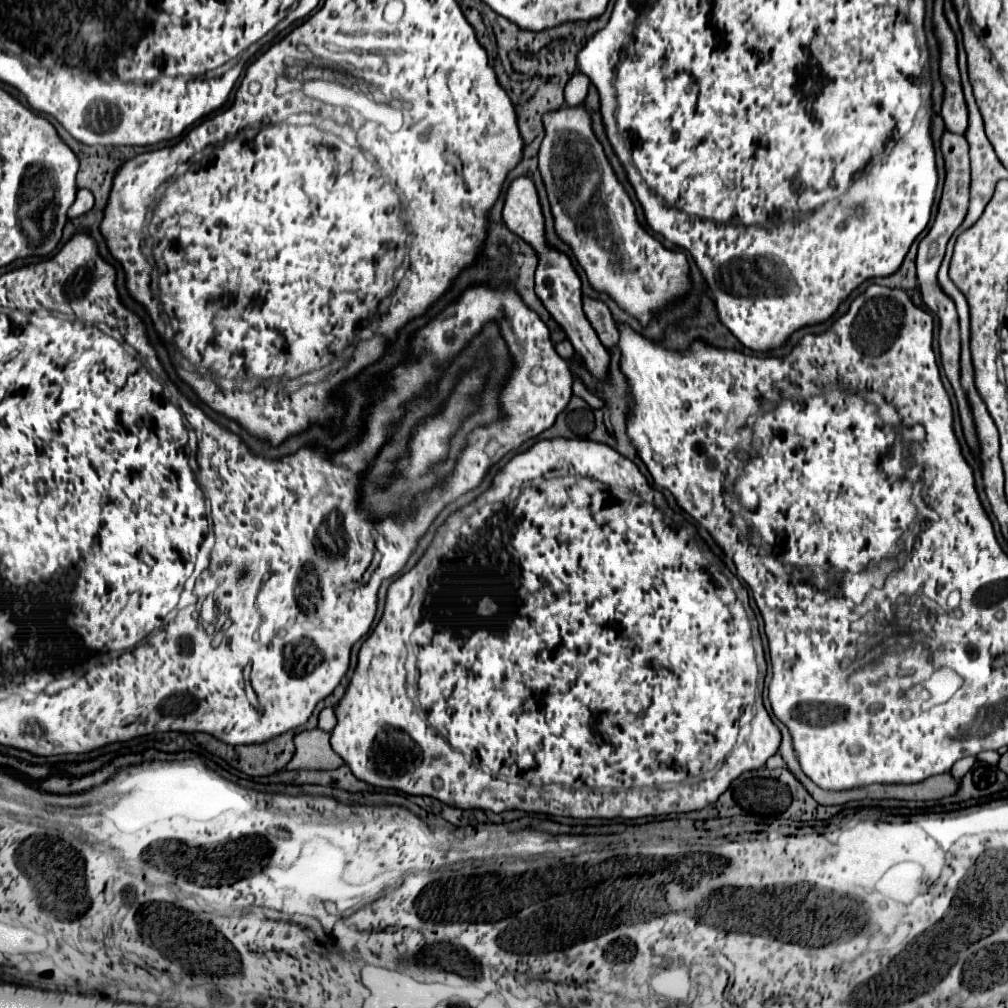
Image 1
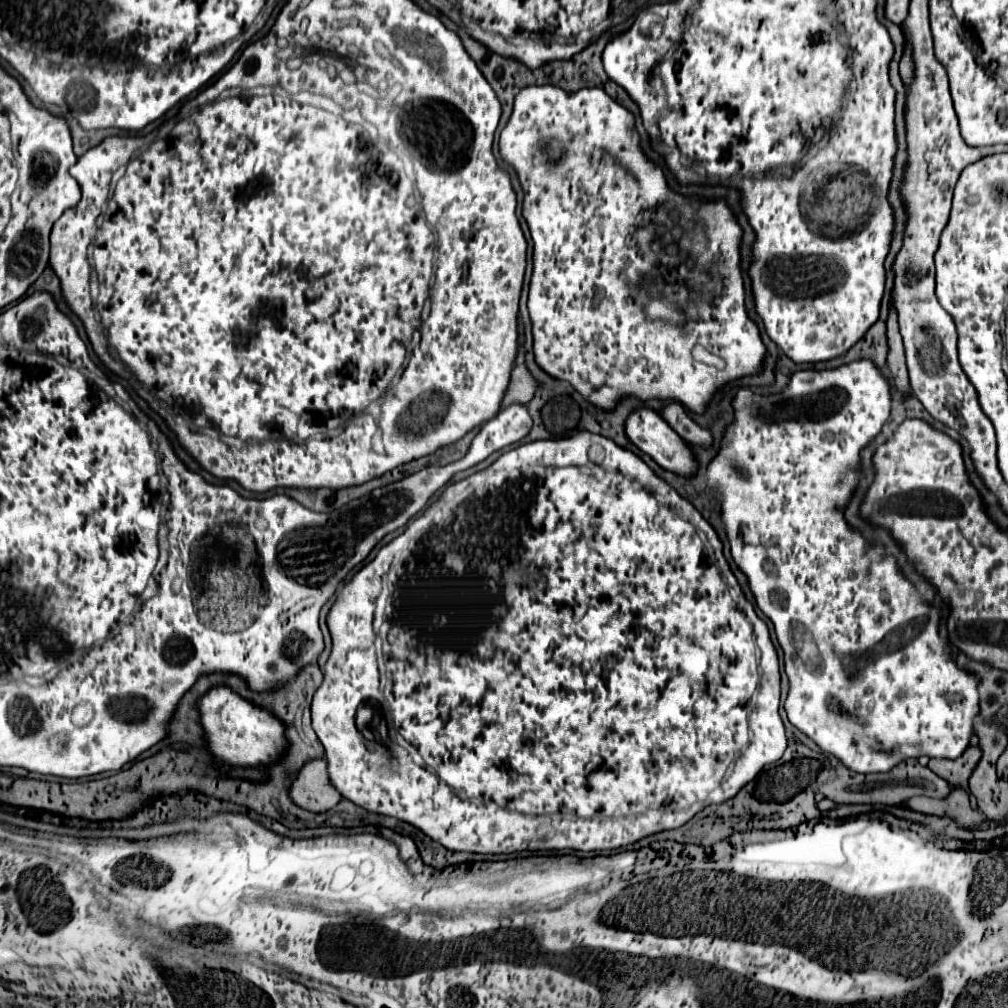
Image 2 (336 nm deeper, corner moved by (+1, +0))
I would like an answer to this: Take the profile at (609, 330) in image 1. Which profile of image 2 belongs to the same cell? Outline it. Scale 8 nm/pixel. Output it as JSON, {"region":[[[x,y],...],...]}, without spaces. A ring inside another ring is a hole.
{"region":[[[669,401],[661,407],[661,413],[659,413],[683,439],[687,439],[689,443],[699,443],[699,445],[709,445],[713,439],[711,439],[711,433],[701,429],[691,417],[689,413],[685,411],[685,407],[677,401]]]}

